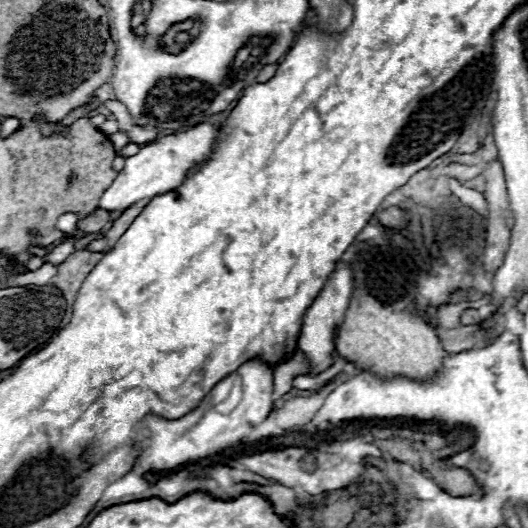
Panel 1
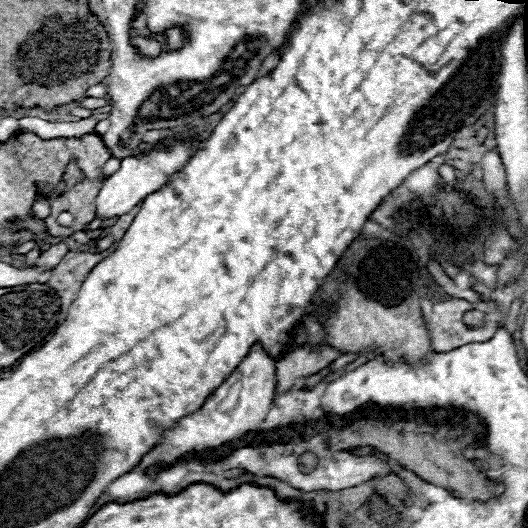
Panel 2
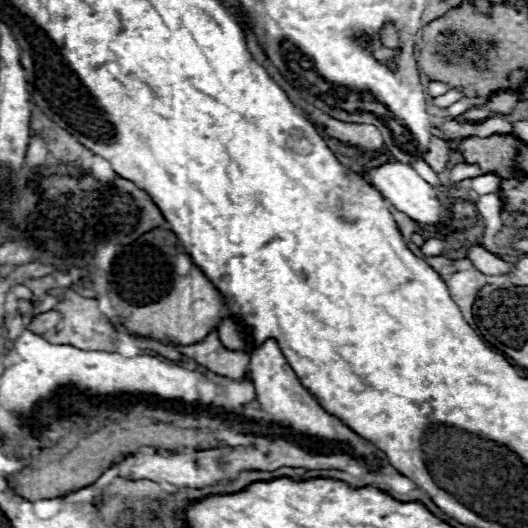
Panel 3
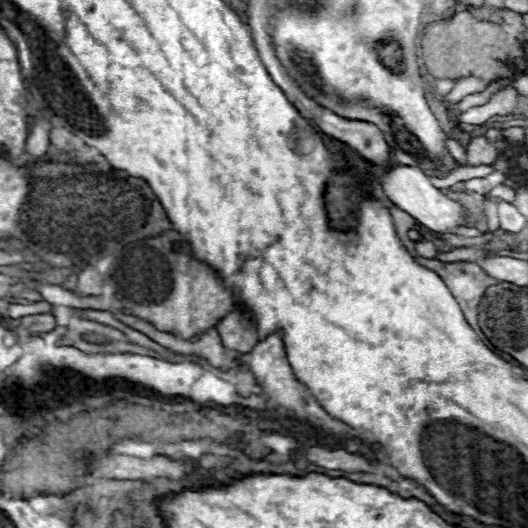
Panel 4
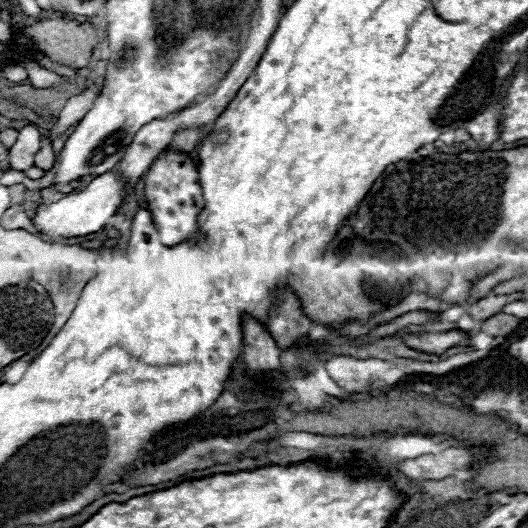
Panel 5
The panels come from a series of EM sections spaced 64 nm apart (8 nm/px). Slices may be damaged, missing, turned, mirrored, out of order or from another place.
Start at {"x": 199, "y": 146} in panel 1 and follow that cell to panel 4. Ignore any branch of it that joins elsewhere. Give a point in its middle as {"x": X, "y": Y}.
{"x": 406, "y": 186}

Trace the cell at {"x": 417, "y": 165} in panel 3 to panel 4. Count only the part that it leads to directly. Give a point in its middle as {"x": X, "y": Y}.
{"x": 463, "y": 173}

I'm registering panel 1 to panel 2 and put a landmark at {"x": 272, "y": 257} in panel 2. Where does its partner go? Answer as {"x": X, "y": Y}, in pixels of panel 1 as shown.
{"x": 272, "y": 257}

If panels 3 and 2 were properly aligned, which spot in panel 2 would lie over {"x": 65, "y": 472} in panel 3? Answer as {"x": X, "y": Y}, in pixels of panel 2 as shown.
{"x": 462, "y": 472}

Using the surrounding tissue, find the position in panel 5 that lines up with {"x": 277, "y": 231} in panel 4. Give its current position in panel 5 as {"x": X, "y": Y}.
{"x": 245, "y": 231}

